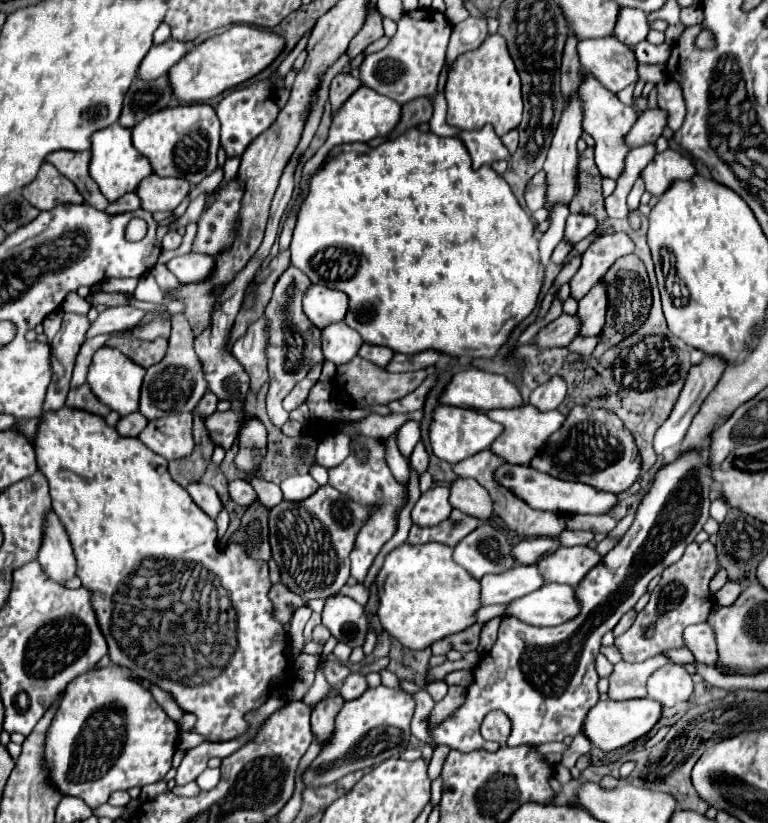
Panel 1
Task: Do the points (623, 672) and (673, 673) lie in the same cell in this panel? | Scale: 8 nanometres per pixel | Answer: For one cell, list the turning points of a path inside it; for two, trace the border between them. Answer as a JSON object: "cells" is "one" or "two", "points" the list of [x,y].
{"cells":"two","points":[[647,697],[646,683],[649,679],[649,676],[652,675],[653,672],[658,671],[658,669],[661,666],[664,666],[665,664],[671,662]]}

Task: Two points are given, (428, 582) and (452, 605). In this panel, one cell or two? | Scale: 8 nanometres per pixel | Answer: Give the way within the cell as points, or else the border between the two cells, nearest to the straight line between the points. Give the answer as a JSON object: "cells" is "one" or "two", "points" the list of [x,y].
{"cells":"one","points":[[442,593]]}

